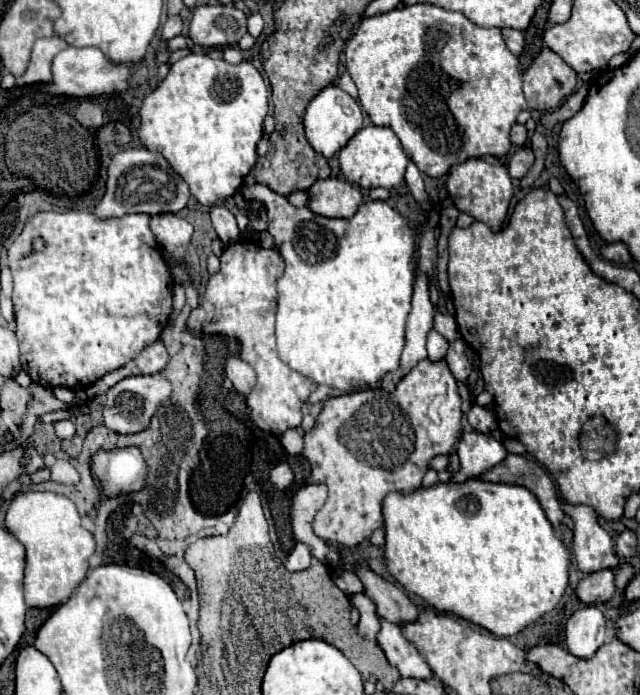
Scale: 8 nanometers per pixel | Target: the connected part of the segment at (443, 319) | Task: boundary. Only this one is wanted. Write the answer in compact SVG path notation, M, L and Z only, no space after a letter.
M437 310L437 316L435 316L435 330L437 330L439 334L443 334L449 342L453 342L453 340L459 338L455 318L453 318L451 314L441 314L439 310Z

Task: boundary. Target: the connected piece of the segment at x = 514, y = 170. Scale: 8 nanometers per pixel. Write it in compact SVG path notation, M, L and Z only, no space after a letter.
M529 146L517 148L517 152L509 158L509 164L507 164L509 176L511 178L523 178L531 170L533 162L535 162L535 156L533 156L533 152L531 152Z

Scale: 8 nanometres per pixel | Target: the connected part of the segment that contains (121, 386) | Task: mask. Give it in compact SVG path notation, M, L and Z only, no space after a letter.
M151 374L151 376L131 376L115 386L111 386L105 392L105 404L103 404L103 416L105 416L105 426L117 434L137 434L147 430L151 424L151 418L159 410L161 402L171 398L171 382L163 378L161 374Z

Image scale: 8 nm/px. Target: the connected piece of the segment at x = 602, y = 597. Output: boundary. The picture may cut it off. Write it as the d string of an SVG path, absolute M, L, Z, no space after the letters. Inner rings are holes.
M597 570L597 572L583 576L577 584L577 590L575 590L577 598L589 606L603 604L603 602L611 600L613 592L615 592L615 584L613 584L611 570ZM607 592L609 592L609 596L607 596Z

